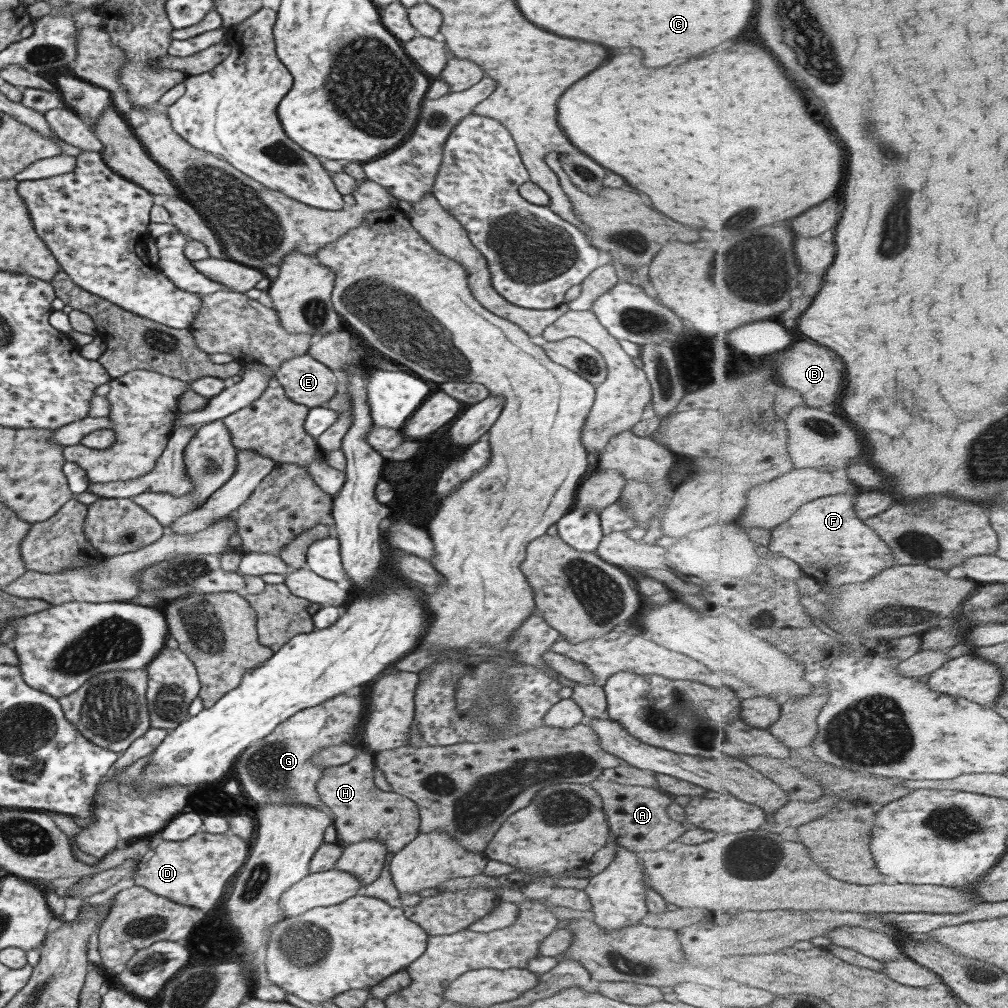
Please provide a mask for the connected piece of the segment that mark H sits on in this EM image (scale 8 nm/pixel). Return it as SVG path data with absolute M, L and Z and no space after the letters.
M362 752L354 760L340 766L328 767L317 782L321 801L330 808L334 826L337 828L337 844L347 846L352 842L372 838L387 844L390 859L419 833L418 805L406 796L386 792L375 784L374 753Z

